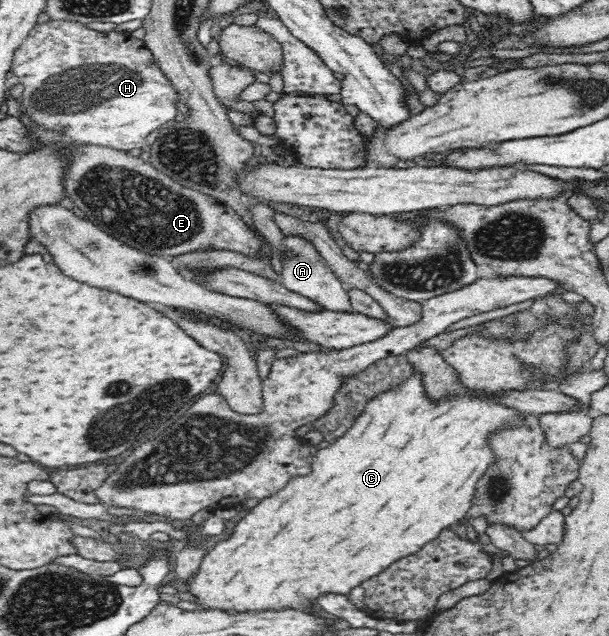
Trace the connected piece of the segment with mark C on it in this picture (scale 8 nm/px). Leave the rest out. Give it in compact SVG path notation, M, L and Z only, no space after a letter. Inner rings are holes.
M555 319L547 321L538 329L530 332L527 340L515 339L511 341L509 337L487 337L485 335L475 335L469 333L468 335L457 338L451 346L445 350L440 350L439 354L458 372L458 380L466 388L475 392L473 396L467 393L467 396L447 396L440 401L431 401L425 393L423 388L423 377L419 371L414 371L409 375L407 380L398 384L394 389L387 390L374 396L371 400L366 402L365 408L362 413L358 413L355 417L355 424L347 430L347 432L340 436L336 441L326 446L326 449L318 450L311 463L311 472L309 474L295 477L291 479L278 493L273 496L264 498L257 503L242 519L236 522L234 532L224 541L219 541L215 546L202 558L199 570L194 574L193 578L186 581L188 592L195 597L195 602L199 604L201 609L219 609L227 612L247 612L247 611L266 611L269 609L295 609L309 613L311 615L321 615L320 609L318 613L311 612L311 600L315 600L320 594L344 594L349 595L352 588L362 584L364 580L374 577L379 574L383 569L386 569L393 562L398 561L400 558L415 554L421 550L423 545L427 542L438 537L438 534L443 529L451 527L452 524L463 519L468 510L471 508L473 502L473 494L475 492L475 484L479 482L479 478L483 478L487 468L495 462L495 453L489 445L487 439L490 438L492 433L500 429L511 429L512 427L521 427L523 424L523 413L511 407L499 404L495 398L491 398L497 392L507 392L507 390L527 390L529 386L539 386L539 389L548 387L557 387L559 382L563 382L565 378L569 378L571 373L565 366L567 366L567 353L565 353L565 346L569 344L569 340L577 340L581 336L583 327L565 327L559 325ZM529 368L537 368L542 374L547 374L546 378L550 378L551 382L545 381L539 383L539 377L535 376L533 372L529 372Z

